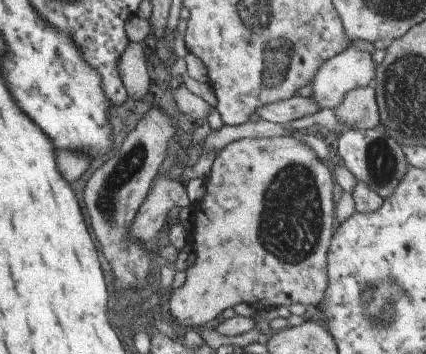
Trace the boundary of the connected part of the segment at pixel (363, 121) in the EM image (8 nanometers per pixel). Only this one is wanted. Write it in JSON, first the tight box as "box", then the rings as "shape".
{"box":[333,85,379,130],"shape":[[[373,85],[345,93],[343,100],[333,108],[333,113],[347,125],[343,130],[373,129],[379,123]]]}

